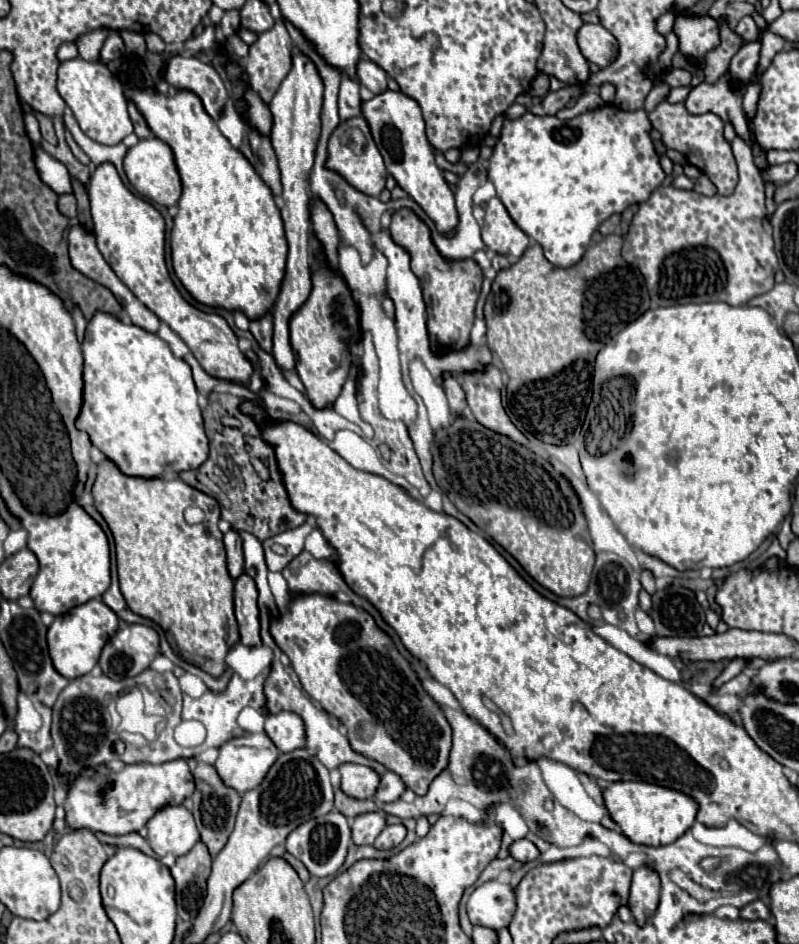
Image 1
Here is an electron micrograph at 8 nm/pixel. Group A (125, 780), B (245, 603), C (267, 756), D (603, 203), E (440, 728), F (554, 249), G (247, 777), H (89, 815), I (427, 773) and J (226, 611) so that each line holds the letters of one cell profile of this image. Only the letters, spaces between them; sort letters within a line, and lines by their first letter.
A H
B
C G
D F
E I
J

